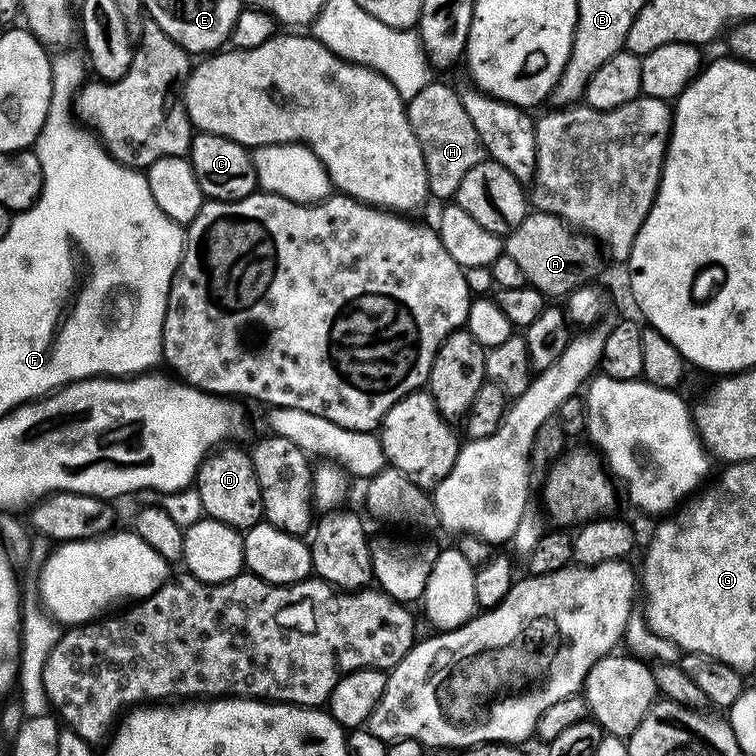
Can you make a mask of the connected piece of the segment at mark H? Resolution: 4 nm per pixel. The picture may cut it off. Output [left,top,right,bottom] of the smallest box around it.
[406,82,486,202]

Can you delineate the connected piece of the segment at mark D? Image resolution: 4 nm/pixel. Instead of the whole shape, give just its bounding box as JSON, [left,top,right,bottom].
[194,446,264,530]

